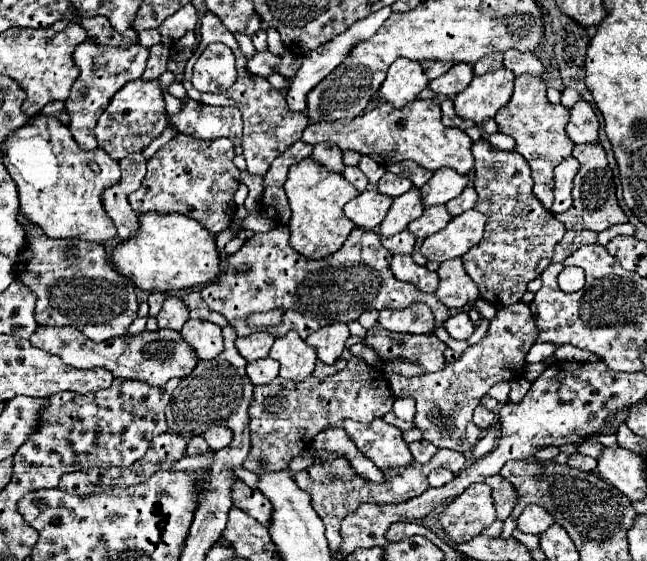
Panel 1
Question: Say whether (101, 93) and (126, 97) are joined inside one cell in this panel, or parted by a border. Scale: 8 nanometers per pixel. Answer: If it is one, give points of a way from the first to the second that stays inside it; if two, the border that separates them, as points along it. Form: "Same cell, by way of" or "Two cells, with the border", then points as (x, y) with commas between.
Two cells, with the border (98, 147), (94, 131), (99, 121), (99, 116), (106, 111), (113, 96), (123, 86), (126, 86), (133, 80), (142, 78)

